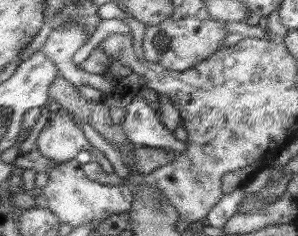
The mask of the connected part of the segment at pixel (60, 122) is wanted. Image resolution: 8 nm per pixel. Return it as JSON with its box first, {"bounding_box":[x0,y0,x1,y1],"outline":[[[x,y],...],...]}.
{"bounding_box":[36,107,93,163],"outline":[[[61,107],[48,120],[36,142],[36,149],[45,158],[65,163],[76,159],[81,151],[93,151],[79,123],[67,109]]]}

